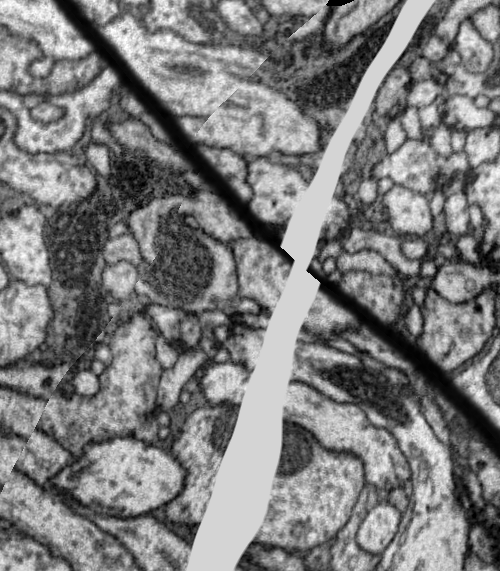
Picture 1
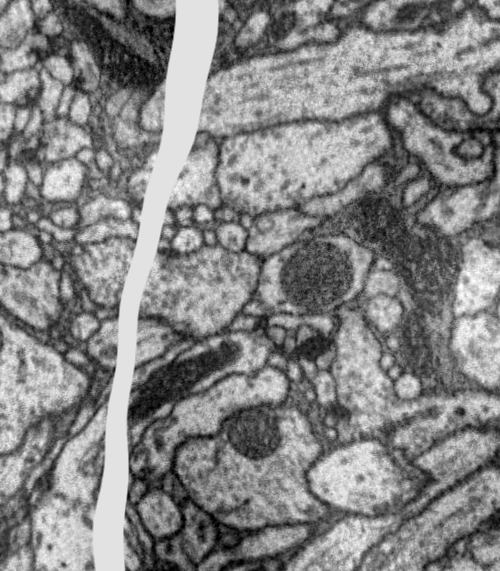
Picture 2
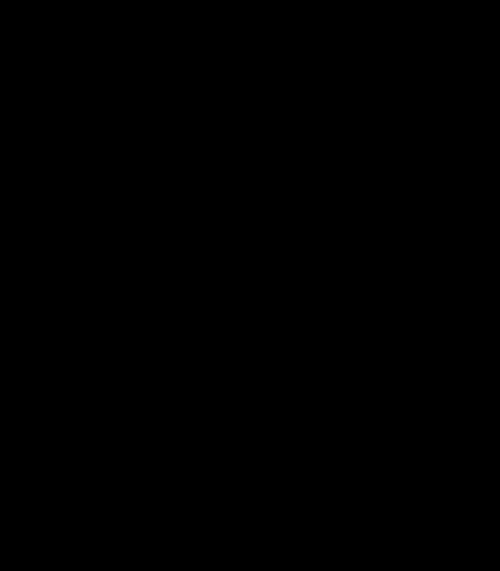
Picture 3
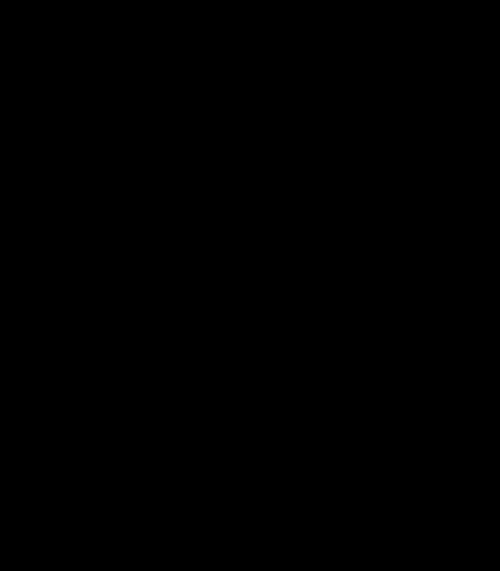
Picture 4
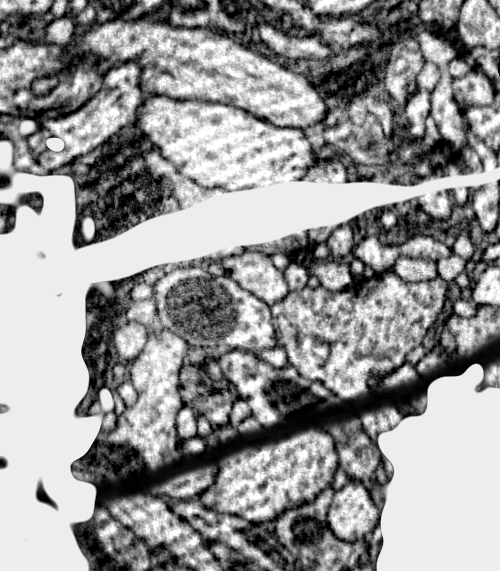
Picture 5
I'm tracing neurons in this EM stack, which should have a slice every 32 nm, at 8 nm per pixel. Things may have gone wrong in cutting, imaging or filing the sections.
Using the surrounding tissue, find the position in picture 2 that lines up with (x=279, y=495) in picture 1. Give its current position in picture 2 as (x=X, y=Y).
(x=263, y=479)

